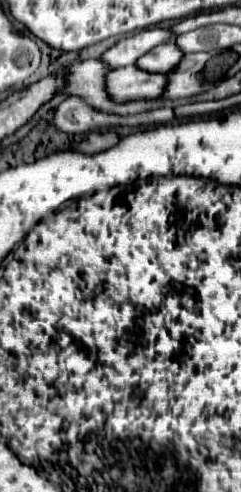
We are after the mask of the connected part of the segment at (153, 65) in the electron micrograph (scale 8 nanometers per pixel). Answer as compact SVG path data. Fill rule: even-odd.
M170 41L170 43L158 45L150 53L142 55L136 61L136 65L150 73L170 73L182 61L182 57L184 57L184 53L180 53L180 47L174 41Z

